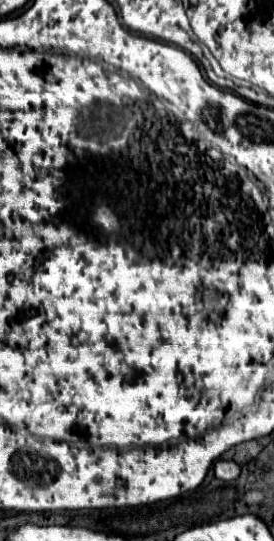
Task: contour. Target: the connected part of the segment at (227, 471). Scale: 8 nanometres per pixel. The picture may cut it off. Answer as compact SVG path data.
M225 459L217 461L213 469L215 469L215 477L221 479L221 481L231 481L231 479L235 479L235 477L239 475L239 471L241 471L235 461L225 461Z

